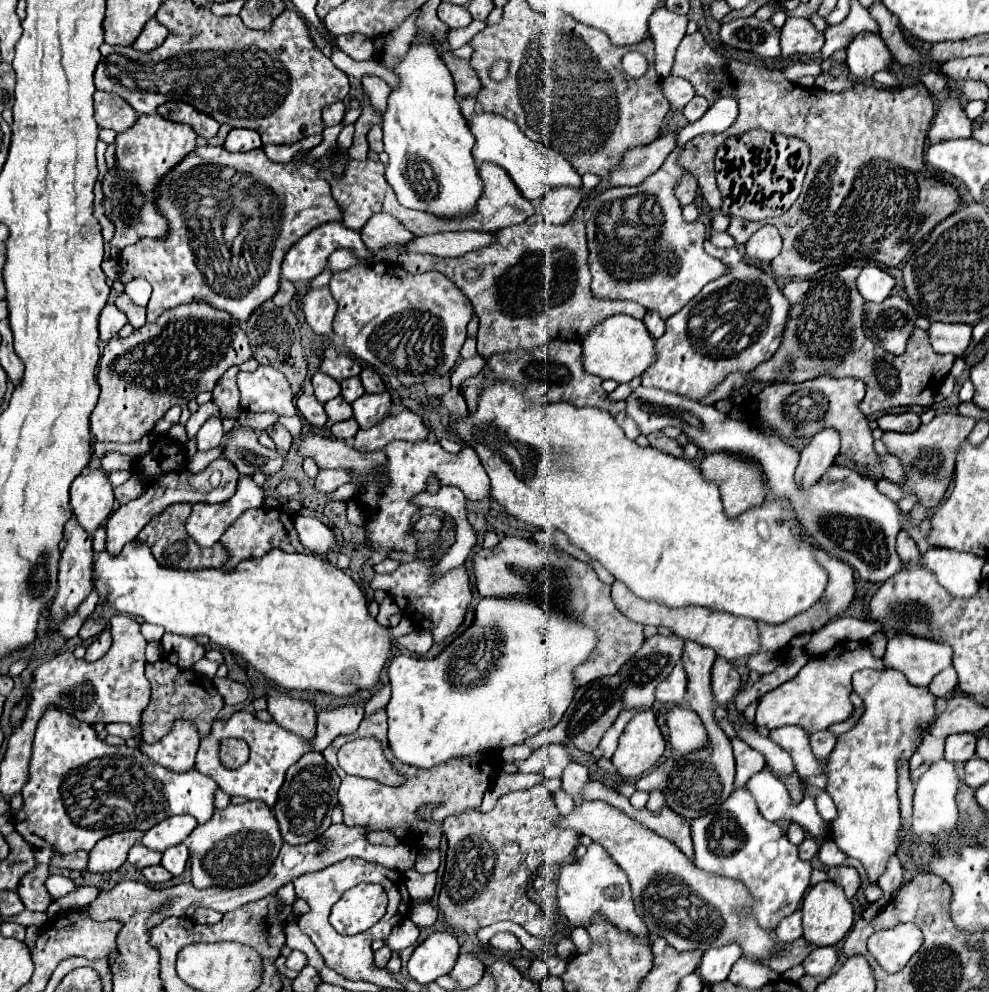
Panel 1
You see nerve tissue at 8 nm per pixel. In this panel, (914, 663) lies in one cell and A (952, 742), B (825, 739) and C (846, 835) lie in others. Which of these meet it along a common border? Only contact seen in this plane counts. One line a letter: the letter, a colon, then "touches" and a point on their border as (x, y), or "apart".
A: apart
B: apart
C: touches (906, 677)

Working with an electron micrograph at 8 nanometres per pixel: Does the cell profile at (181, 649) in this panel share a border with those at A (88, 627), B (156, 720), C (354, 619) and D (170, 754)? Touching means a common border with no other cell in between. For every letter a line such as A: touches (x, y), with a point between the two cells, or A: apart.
A: apart
B: touches (177, 666)
C: touches (180, 634)
D: apart

